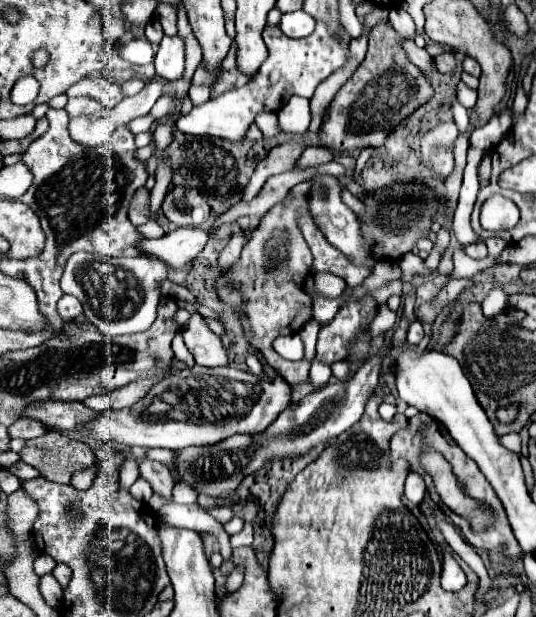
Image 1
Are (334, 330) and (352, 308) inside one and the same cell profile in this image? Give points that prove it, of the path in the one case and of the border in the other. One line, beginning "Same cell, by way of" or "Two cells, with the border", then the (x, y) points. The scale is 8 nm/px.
Same cell, by way of (354, 322)

